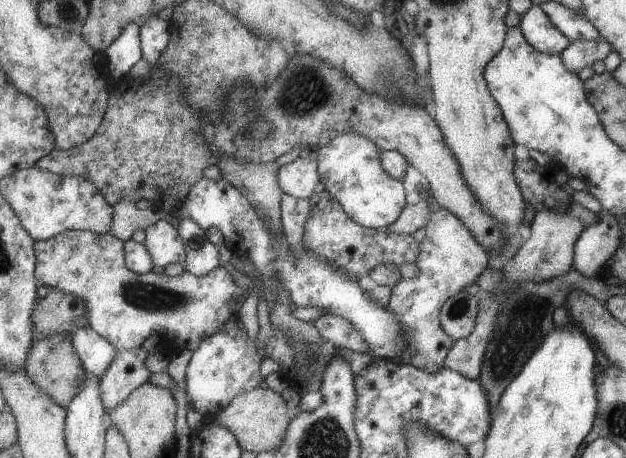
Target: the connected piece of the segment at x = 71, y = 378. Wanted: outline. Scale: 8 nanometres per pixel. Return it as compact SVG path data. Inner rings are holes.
M55 333L45 336L33 334L33 342L30 354L27 355L25 370L27 376L38 385L39 389L46 392L55 403L63 408L66 408L71 399L79 394L79 389L83 387L83 379L86 379L85 369L75 352L69 333Z

